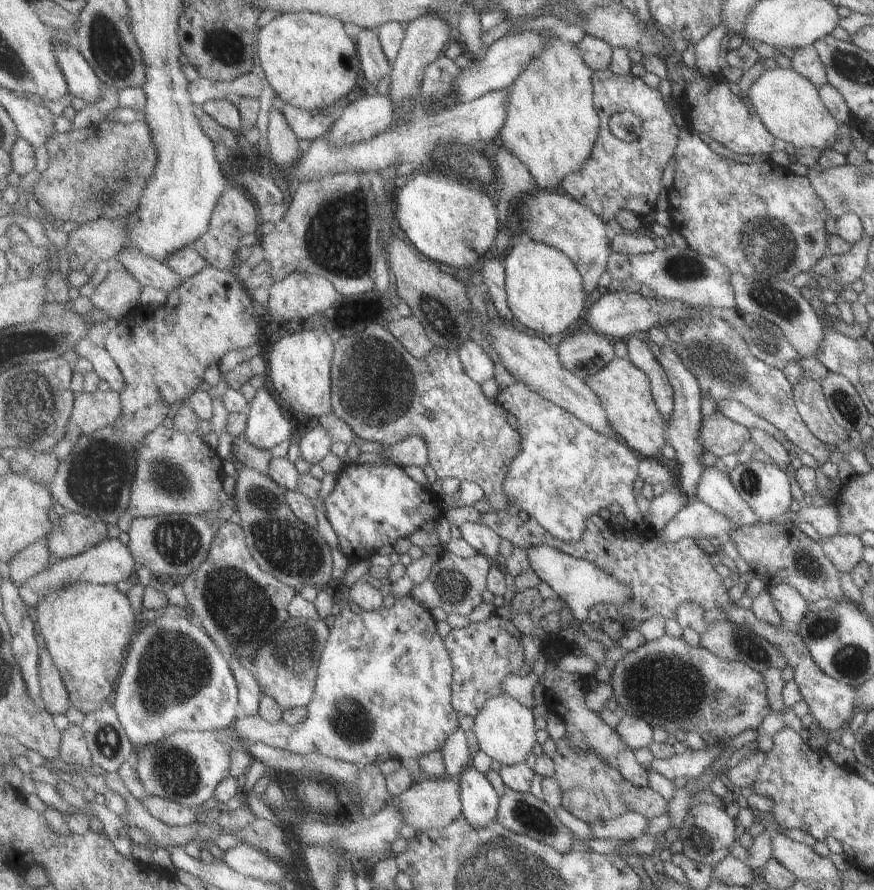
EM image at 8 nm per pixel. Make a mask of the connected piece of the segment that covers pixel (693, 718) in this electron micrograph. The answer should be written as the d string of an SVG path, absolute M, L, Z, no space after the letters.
M663 634L654 641L645 641L641 646L637 647L633 651L626 651L624 657L619 659L615 664L615 668L611 672L610 685L613 688L613 695L616 698L616 702L624 710L626 715L641 717L645 719L653 728L662 728L669 733L675 732L675 730L683 730L684 732L695 732L707 745L715 745L718 741L724 741L725 743L731 742L735 736L743 734L745 730L749 728L755 729L761 726L761 722L769 716L772 712L768 697L768 686L765 682L765 677L762 672L755 670L752 666L739 661L730 661L717 656L709 649L702 647L700 644L691 646L687 644L683 638L673 637L669 634Z

